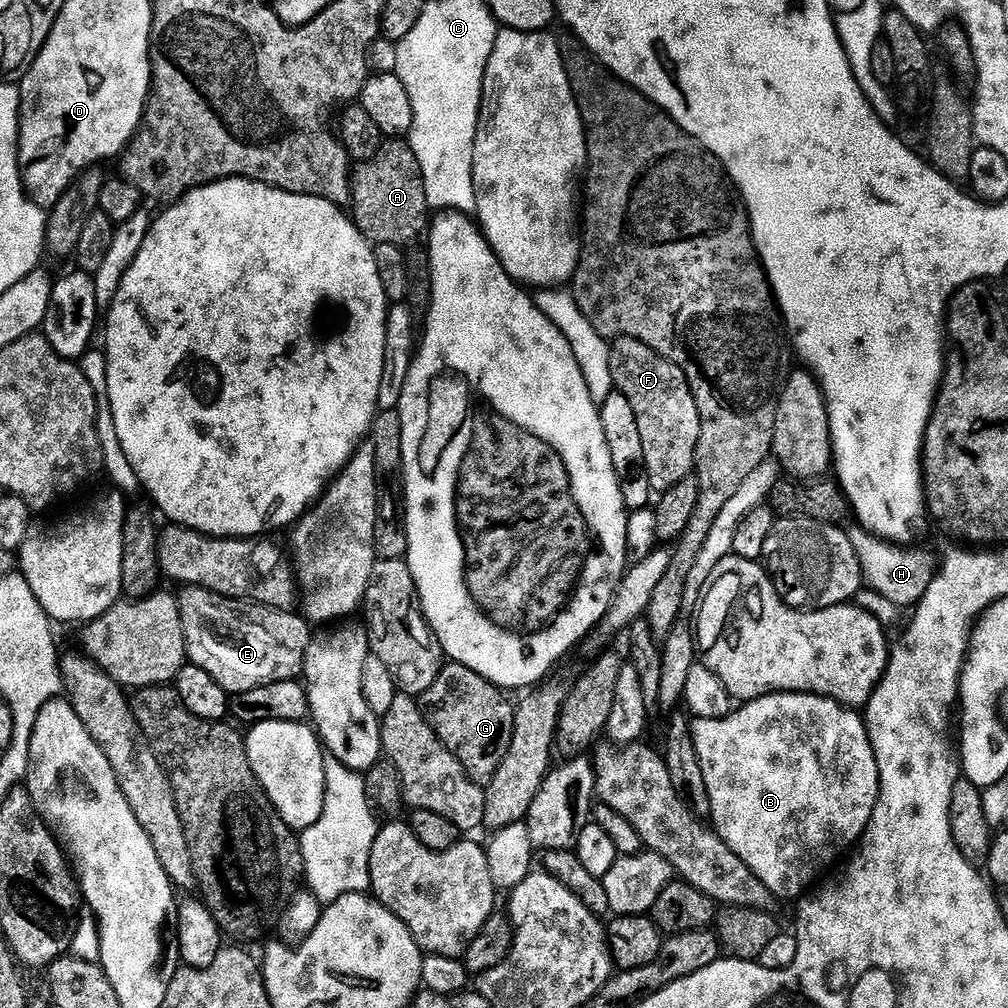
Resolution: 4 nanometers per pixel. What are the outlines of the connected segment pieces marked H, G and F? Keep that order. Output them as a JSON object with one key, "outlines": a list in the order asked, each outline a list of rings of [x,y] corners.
{"outlines":[[[[857,527],[855,531],[851,535],[852,545],[855,553],[858,554],[859,564],[862,566],[865,585],[889,598],[901,610],[919,604],[936,574],[937,557],[934,558],[932,553],[922,548],[904,550],[902,548],[905,547],[883,540],[862,527]]],[[[448,662],[440,669],[438,678],[434,678],[434,686],[430,686],[430,690],[426,690],[418,700],[434,734],[438,734],[440,741],[456,755],[458,762],[462,762],[469,778],[481,786],[489,784],[494,778],[494,774],[502,765],[502,760],[506,758],[511,739],[514,737],[517,705],[513,701],[508,701],[504,696],[507,696],[505,689],[498,688],[486,678],[482,678],[482,674],[470,670],[465,664]]],[[[626,338],[613,340],[610,344],[612,357],[610,370],[615,391],[621,392],[630,406],[634,406],[634,418],[638,418],[638,430],[642,434],[642,450],[646,450],[646,470],[650,474],[653,493],[663,494],[678,486],[682,478],[693,475],[696,451],[700,437],[700,415],[686,374],[668,356],[658,354],[655,347],[641,340]]]]}

